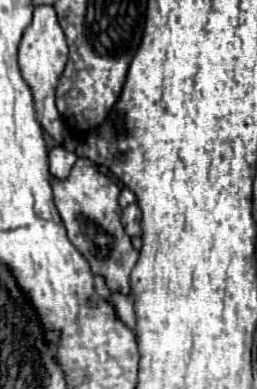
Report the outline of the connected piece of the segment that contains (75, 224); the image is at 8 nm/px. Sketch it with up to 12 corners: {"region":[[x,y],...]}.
{"region":[[90,159],[52,181],[68,239],[110,293],[132,293],[140,253],[118,185]]}

